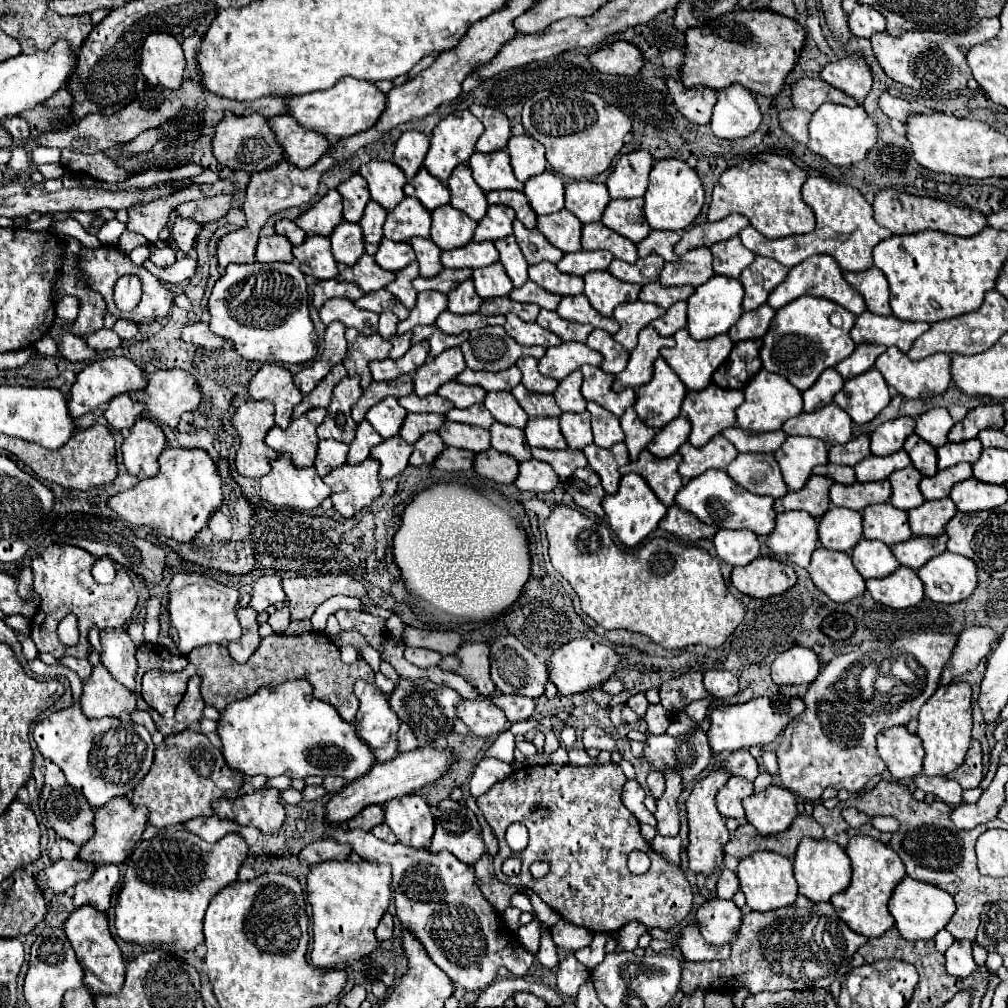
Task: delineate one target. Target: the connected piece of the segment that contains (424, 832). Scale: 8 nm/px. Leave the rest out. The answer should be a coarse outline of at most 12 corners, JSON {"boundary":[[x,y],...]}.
{"boundary":[[423,796],[389,800],[385,824],[397,842],[429,848],[433,816]]}

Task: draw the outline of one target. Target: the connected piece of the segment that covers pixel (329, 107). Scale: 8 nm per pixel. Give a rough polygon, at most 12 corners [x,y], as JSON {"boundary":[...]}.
{"boundary":[[367,80],[285,98],[307,130],[347,138],[369,130],[387,96]]}

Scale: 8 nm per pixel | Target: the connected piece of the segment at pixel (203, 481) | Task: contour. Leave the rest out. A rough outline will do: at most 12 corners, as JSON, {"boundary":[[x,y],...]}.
{"boundary":[[165,448],[155,478],[109,498],[191,542],[223,504],[207,450]]}

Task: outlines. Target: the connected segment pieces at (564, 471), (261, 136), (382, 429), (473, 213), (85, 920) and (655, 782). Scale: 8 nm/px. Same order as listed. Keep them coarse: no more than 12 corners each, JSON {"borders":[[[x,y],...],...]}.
{"borders":[[[533,448],[533,458],[551,464],[561,480],[587,466],[581,450]],[[225,114],[213,154],[231,170],[269,170],[285,158],[261,114]],[[395,398],[365,418],[383,438],[399,434],[407,410]],[[467,164],[453,170],[451,206],[473,220],[487,212],[485,192]],[[81,906],[65,934],[79,964],[119,994],[125,962],[105,914]],[[649,772],[647,788],[655,798],[665,792],[663,774]]]}

